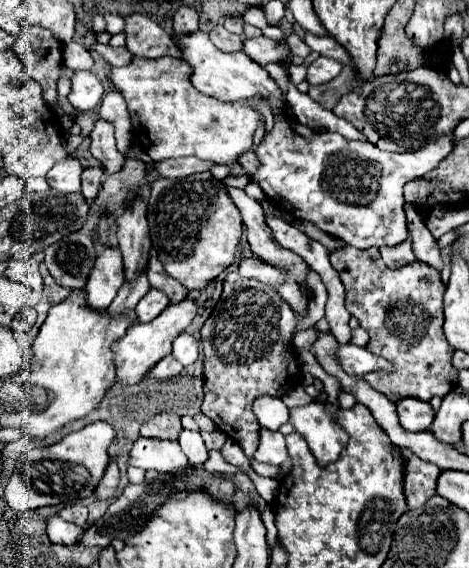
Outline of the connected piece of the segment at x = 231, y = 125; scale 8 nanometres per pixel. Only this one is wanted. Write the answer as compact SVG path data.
M134 57L130 65L112 69L112 81L126 99L126 105L128 105L128 111L132 117L132 125L140 125L142 147L150 155L152 161L194 155L204 161L228 165L230 167L228 175L232 175L232 177L246 175L246 169L242 169L238 165L238 157L252 147L254 131L256 131L256 125L260 119L260 115L251 107L251 99L220 103L218 99L212 99L212 97L196 91L194 85L190 83L190 77L192 77L192 67L188 63L184 63L182 59L174 59L174 57L160 57L160 59L136 59Z

